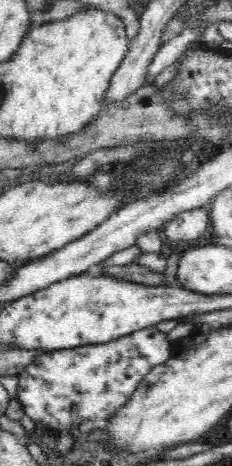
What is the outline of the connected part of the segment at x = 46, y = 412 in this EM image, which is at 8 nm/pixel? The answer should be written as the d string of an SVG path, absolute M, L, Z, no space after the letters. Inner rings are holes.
M155 325L139 329L127 336L110 340L105 344L87 344L67 350L39 352L32 362L18 374L17 398L21 402L26 416L35 421L41 421L54 435L60 431L70 432L72 427L78 427L85 421L91 420L96 425L105 424L113 413L121 410L133 392L139 388L143 377L157 365L162 365L170 358L172 342L167 339L167 333L161 332Z

